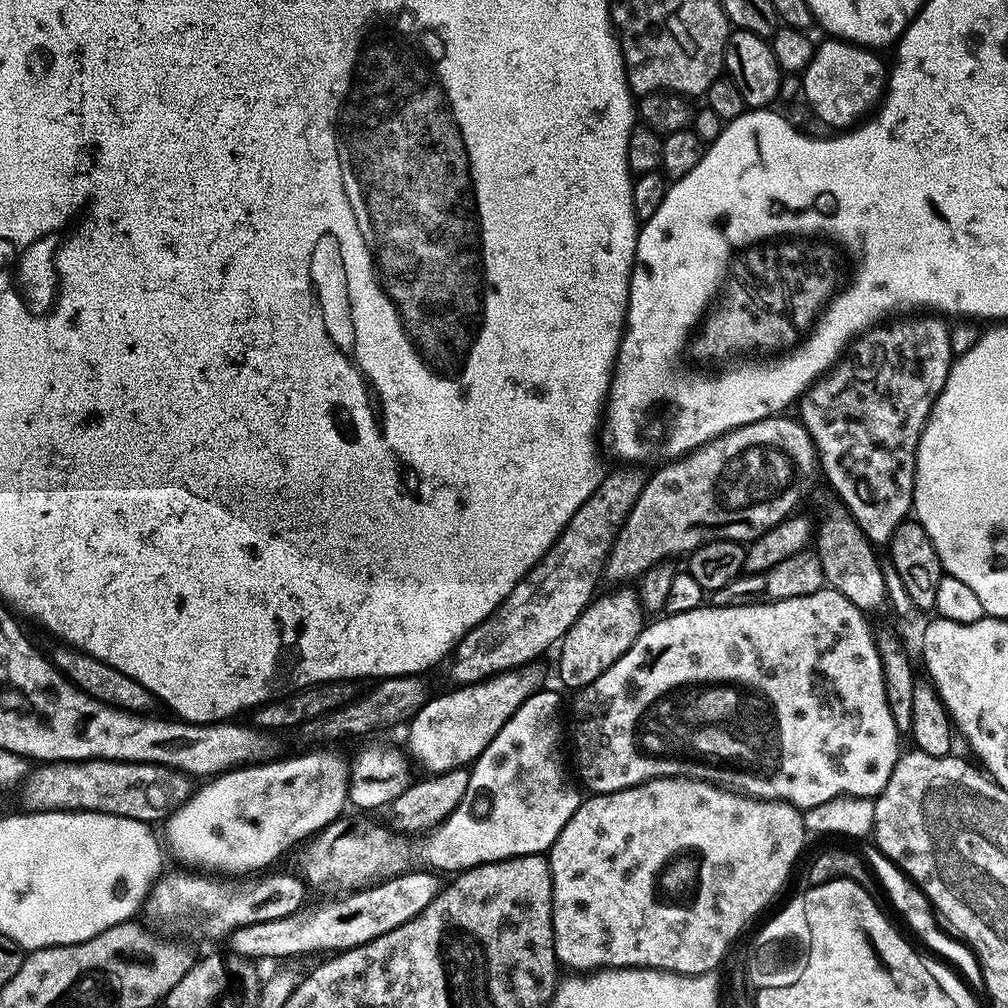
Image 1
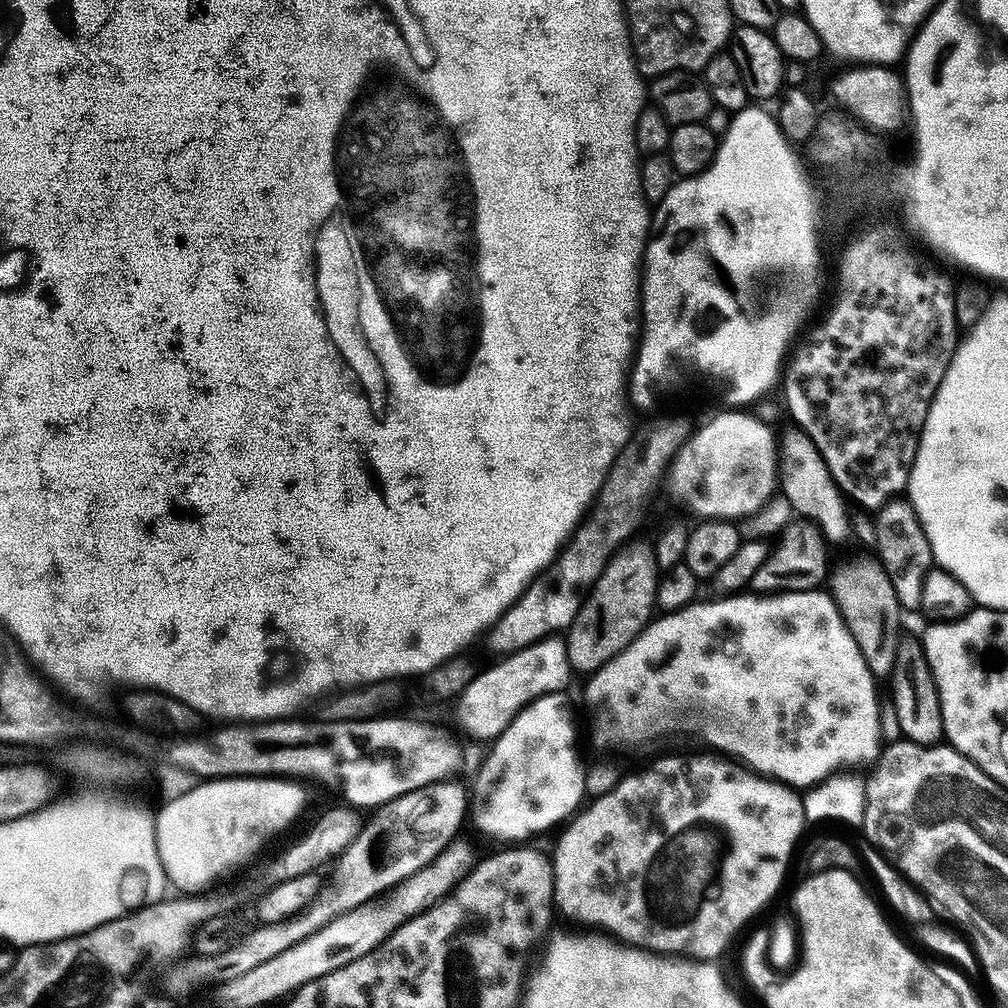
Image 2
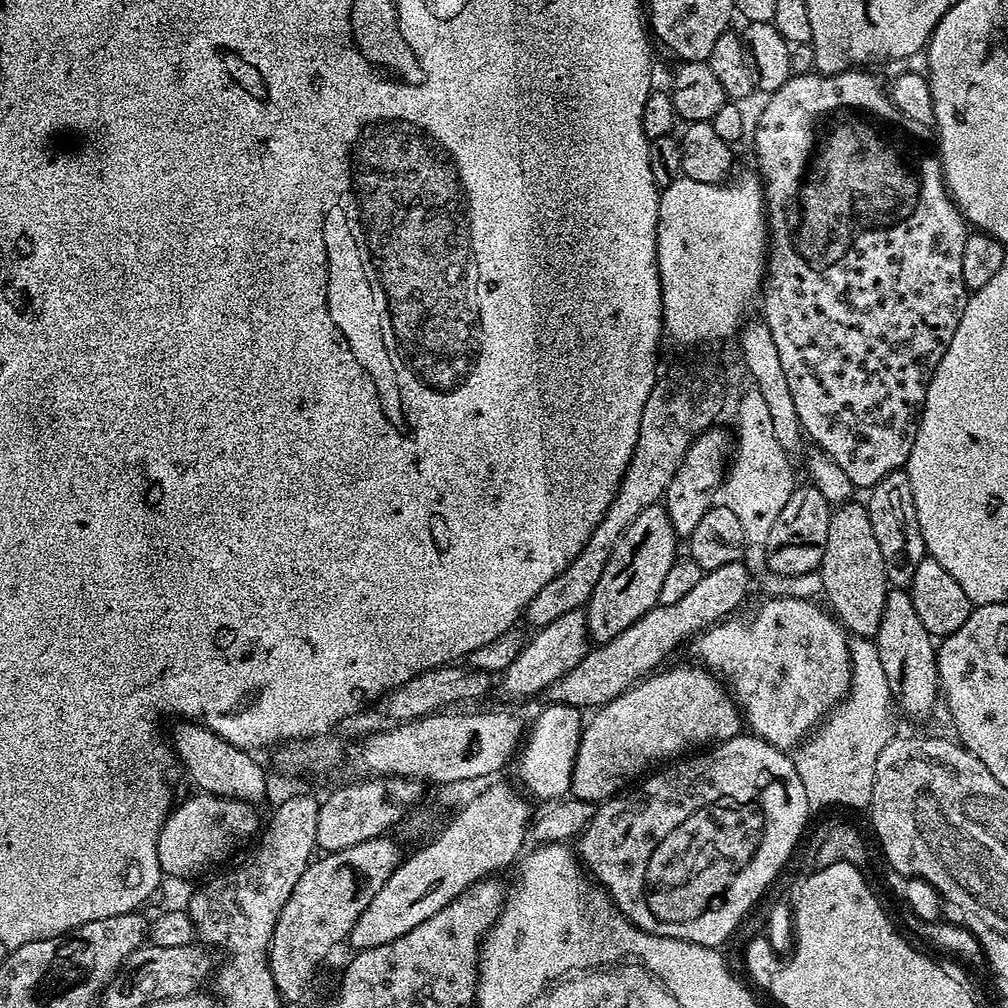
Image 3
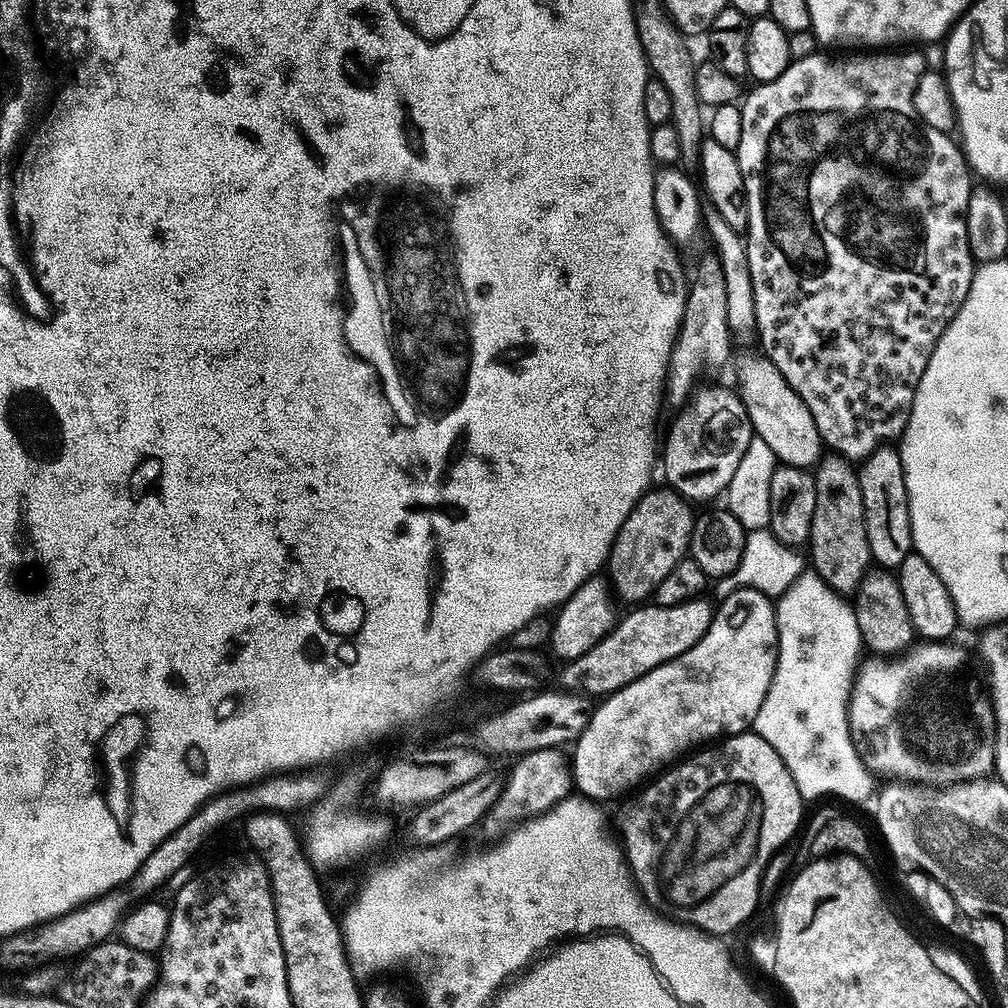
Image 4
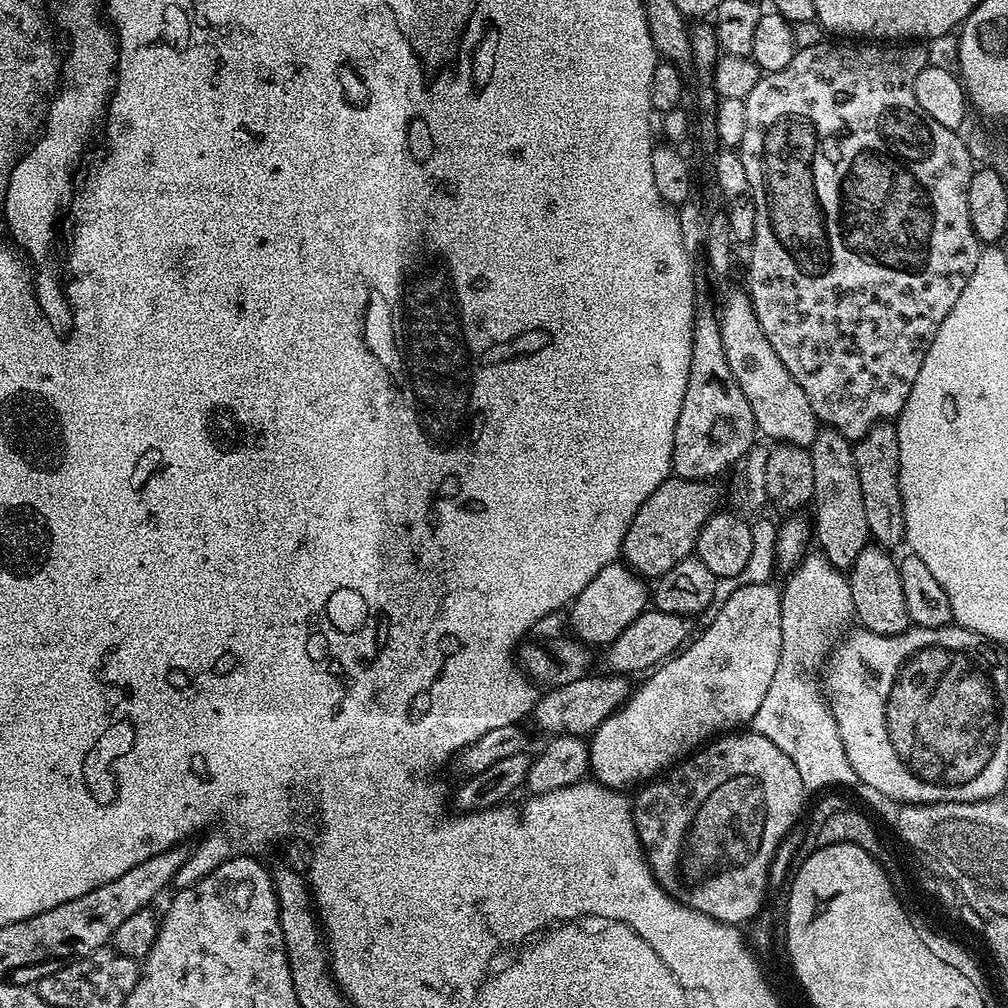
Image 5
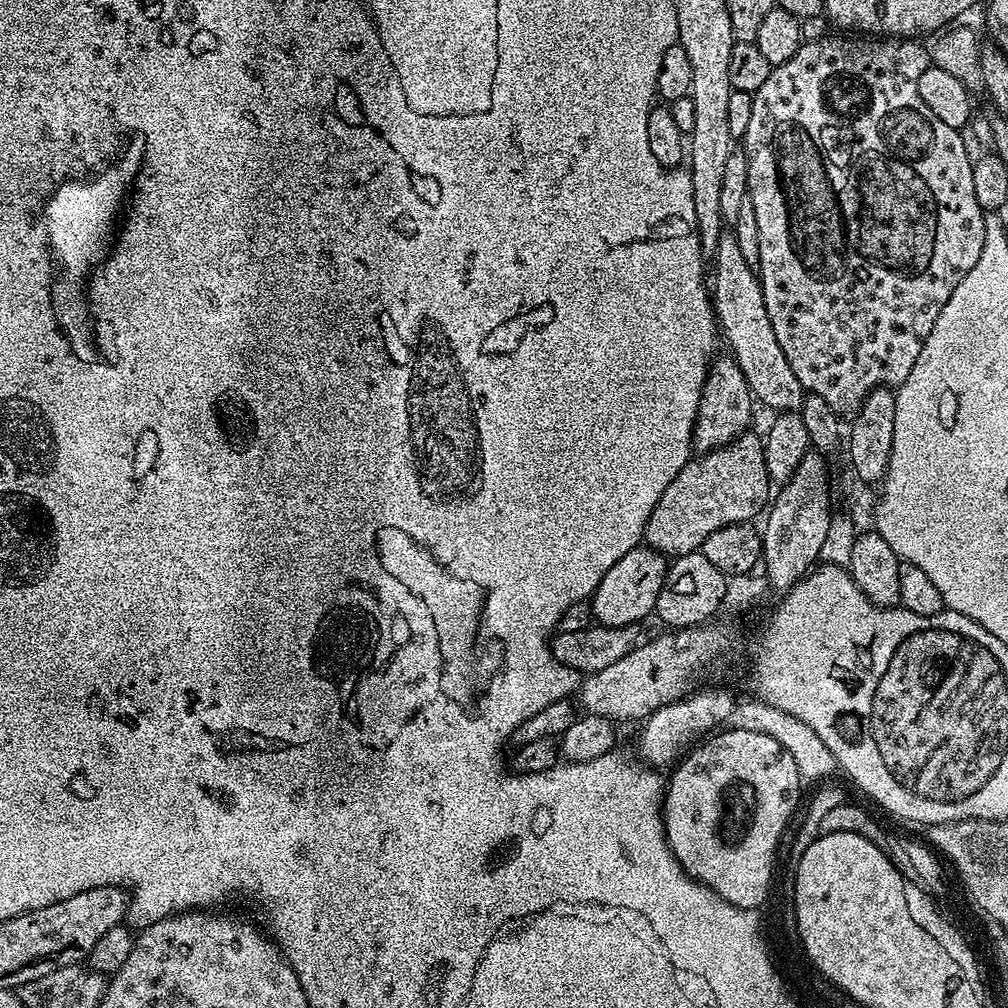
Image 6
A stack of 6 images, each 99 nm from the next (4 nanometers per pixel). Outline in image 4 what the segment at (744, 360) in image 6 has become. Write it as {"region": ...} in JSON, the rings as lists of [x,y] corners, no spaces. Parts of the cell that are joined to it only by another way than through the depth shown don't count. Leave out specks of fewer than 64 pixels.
{"region":[[[758,356],[740,366],[738,395],[750,414],[753,433],[768,443],[785,467],[813,469],[824,454],[824,443],[813,415],[767,357]]]}

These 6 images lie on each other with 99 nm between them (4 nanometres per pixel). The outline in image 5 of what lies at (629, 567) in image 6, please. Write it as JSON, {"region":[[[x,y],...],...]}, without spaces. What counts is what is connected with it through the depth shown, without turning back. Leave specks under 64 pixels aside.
{"region":[[[624,562],[598,570],[598,574],[590,578],[590,586],[586,586],[586,590],[582,590],[582,594],[578,594],[570,605],[571,635],[589,646],[613,644],[618,634],[622,634],[622,630],[626,630],[626,626],[630,626],[630,622],[649,607],[650,588],[643,583],[647,584]]]}

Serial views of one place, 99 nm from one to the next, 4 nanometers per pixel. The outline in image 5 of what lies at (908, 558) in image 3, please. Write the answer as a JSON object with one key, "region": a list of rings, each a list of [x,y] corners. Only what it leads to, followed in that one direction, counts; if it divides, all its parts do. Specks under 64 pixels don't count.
{"region":[[[895,423],[875,424],[864,437],[855,441],[854,447],[862,482],[869,537],[882,548],[895,549],[895,544],[904,540],[904,507],[900,501],[900,459]]]}

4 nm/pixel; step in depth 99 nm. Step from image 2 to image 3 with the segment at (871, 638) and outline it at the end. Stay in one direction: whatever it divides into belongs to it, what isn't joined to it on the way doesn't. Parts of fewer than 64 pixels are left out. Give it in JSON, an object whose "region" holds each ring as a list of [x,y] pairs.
{"region":[[[856,503],[839,505],[829,515],[818,577],[824,587],[824,596],[828,599],[827,607],[840,626],[847,633],[853,632],[853,637],[872,638],[878,630],[882,606],[888,597],[890,585],[882,566],[882,550],[878,550],[878,538],[874,538],[874,526],[870,526],[868,509],[863,503]]]}

